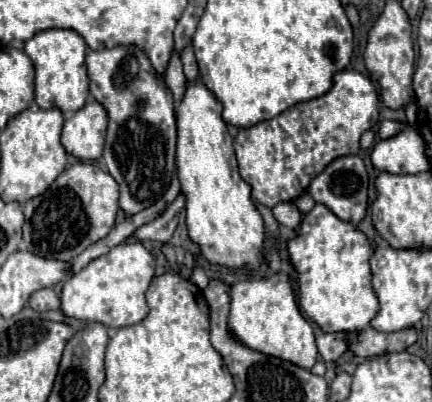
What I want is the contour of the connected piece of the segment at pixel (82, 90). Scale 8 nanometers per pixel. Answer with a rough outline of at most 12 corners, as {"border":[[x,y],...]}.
{"border":[[73,29],[25,41],[35,103],[63,113],[89,95],[87,43]]}

